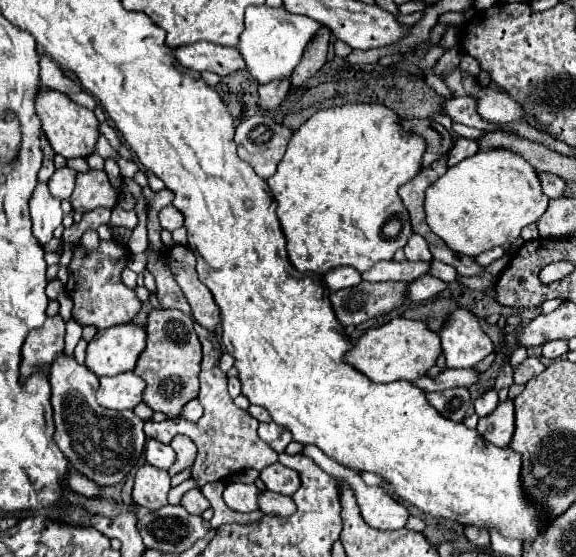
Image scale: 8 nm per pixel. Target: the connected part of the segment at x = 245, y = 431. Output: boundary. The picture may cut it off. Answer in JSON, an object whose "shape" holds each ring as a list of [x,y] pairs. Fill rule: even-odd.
{"shape":[[[195,324],[195,330],[199,334],[201,346],[203,346],[203,362],[201,362],[201,390],[199,390],[199,402],[205,404],[205,414],[201,416],[199,422],[187,422],[181,418],[165,420],[165,422],[153,422],[153,410],[147,408],[145,402],[139,402],[135,406],[135,414],[143,418],[145,422],[145,432],[149,438],[155,438],[163,444],[169,444],[173,436],[185,434],[197,444],[197,460],[193,464],[193,478],[199,480],[199,484],[207,482],[217,482],[225,480],[245,468],[255,468],[263,470],[271,464],[277,462],[277,452],[267,448],[267,444],[257,436],[257,426],[259,422],[247,412],[235,406],[231,396],[227,394],[227,376],[219,370],[219,358],[221,358],[221,344],[217,342],[213,332],[207,332],[199,324]]]}

